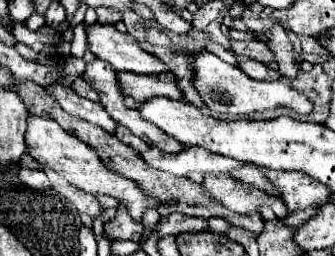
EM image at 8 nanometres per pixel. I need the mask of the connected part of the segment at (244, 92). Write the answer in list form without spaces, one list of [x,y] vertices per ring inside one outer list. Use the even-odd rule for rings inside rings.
[[[200,51],[200,55],[194,59],[194,71],[196,71],[194,83],[196,83],[196,89],[200,91],[204,103],[214,113],[232,113],[236,117],[246,117],[248,113],[266,111],[266,109],[282,107],[282,105],[288,105],[298,113],[312,111],[312,103],[304,95],[296,93],[290,85],[284,85],[282,81],[272,81],[272,83],[256,81],[256,79],[250,79],[246,73],[242,73],[238,67],[224,63],[220,57],[212,55],[210,51]],[[206,53],[208,53],[208,57],[200,57]]]

